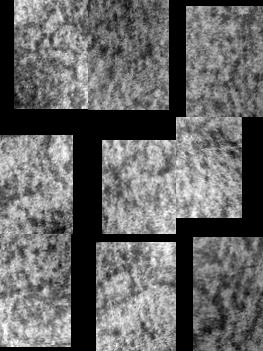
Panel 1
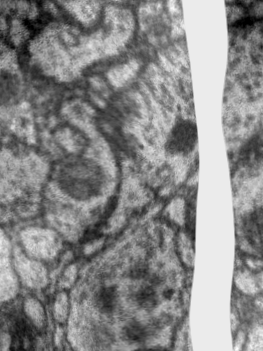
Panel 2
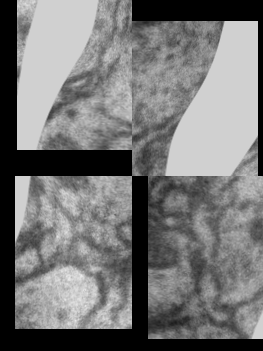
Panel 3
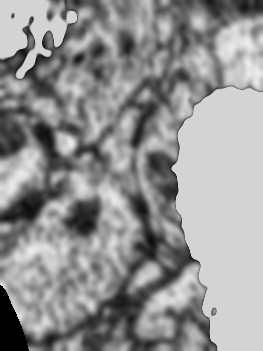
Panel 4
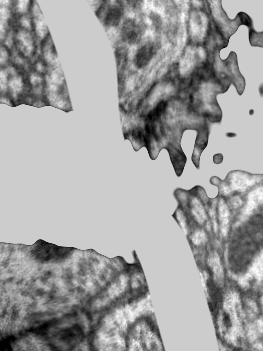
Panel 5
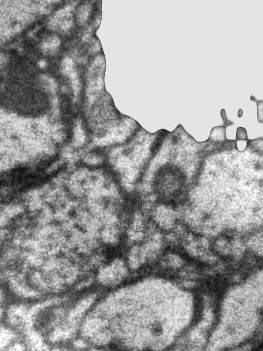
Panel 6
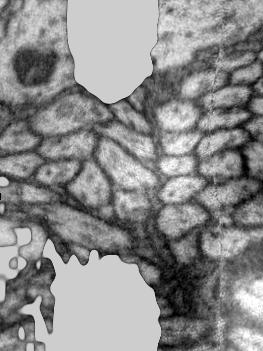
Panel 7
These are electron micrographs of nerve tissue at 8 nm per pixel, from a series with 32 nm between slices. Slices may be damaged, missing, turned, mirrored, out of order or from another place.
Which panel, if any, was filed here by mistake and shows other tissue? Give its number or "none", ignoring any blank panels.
7

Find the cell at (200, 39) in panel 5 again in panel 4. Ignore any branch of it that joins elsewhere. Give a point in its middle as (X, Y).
(165, 22)

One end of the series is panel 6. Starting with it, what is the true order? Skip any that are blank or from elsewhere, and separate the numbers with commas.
6, 3, 1, 4, 2, 5

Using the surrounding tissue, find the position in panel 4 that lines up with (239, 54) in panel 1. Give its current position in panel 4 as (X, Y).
(182, 18)

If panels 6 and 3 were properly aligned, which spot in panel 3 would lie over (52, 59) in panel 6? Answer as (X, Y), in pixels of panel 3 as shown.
(181, 216)

